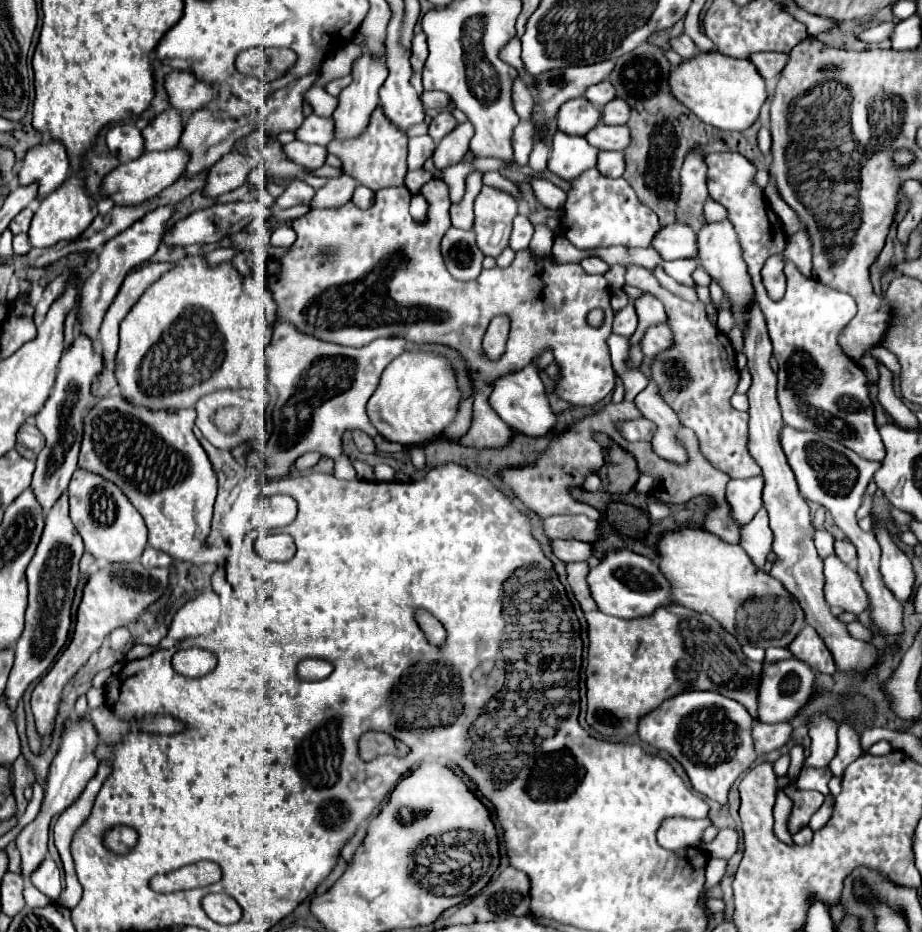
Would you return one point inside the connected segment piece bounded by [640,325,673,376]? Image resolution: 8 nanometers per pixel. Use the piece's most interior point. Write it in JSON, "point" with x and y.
{"point":[657,339]}

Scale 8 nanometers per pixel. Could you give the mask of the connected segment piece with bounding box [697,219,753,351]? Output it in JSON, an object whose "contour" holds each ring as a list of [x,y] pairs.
{"contour":[[[701,219],[701,229],[697,235],[697,241],[701,245],[699,259],[701,259],[703,267],[707,269],[707,273],[713,279],[719,281],[719,285],[723,287],[723,293],[733,301],[733,317],[737,321],[737,327],[729,333],[729,339],[733,343],[733,347],[737,351],[741,351],[743,349],[743,327],[745,327],[745,319],[747,319],[747,305],[753,301],[753,285],[751,285],[751,277],[747,273],[747,265],[743,261],[739,239],[729,221],[705,223],[705,219]]]}

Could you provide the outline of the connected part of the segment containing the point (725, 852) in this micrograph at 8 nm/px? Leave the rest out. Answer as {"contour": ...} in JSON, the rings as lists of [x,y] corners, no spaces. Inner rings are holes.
{"contour":[[[721,829],[715,841],[701,845],[700,849],[707,851],[709,857],[729,859],[737,851],[737,847],[739,847],[739,833],[735,829]]]}

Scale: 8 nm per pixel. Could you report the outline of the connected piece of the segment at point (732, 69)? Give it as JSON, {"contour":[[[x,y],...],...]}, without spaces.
{"contour":[[[717,51],[699,53],[693,59],[687,59],[681,67],[671,71],[669,83],[673,95],[687,109],[691,109],[703,123],[723,131],[749,129],[757,121],[759,109],[769,97],[763,77],[749,59],[733,59]]]}

